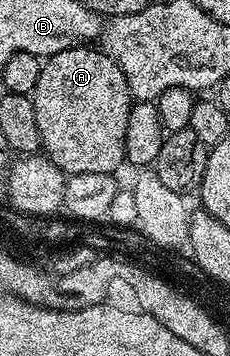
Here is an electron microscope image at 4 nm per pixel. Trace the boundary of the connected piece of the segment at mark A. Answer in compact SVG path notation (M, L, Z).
M81 47L78 49L67 49L66 51L58 51L53 57L47 58L41 64L40 74L38 75L38 83L32 89L30 94L34 103L34 116L38 118L38 135L42 135L42 153L48 160L53 161L65 175L73 173L110 173L115 174L119 165L125 164L124 148L126 147L126 119L130 119L130 111L134 104L132 92L128 89L128 80L126 75L122 75L122 71L118 67L118 63L114 63L114 59L110 59L103 51L96 47Z

